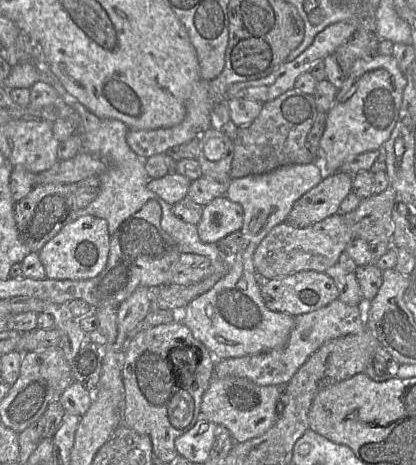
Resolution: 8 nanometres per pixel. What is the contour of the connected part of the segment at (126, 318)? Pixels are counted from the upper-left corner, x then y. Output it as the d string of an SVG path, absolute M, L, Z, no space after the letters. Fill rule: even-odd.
M146 286L138 287L117 308L118 328L132 335L132 332L144 320L151 309L152 303L149 300L149 288Z

